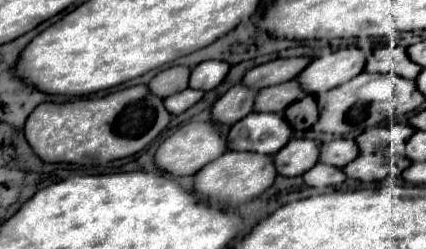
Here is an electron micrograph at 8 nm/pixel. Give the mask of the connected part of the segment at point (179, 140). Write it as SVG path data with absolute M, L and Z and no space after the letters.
M189 121L183 123L175 133L171 133L155 151L155 165L159 167L159 171L175 175L175 177L183 177L183 175L193 175L197 173L205 163L211 163L213 159L217 159L221 153L225 153L225 137L219 133L219 127L211 121L207 123L197 123L197 121Z

